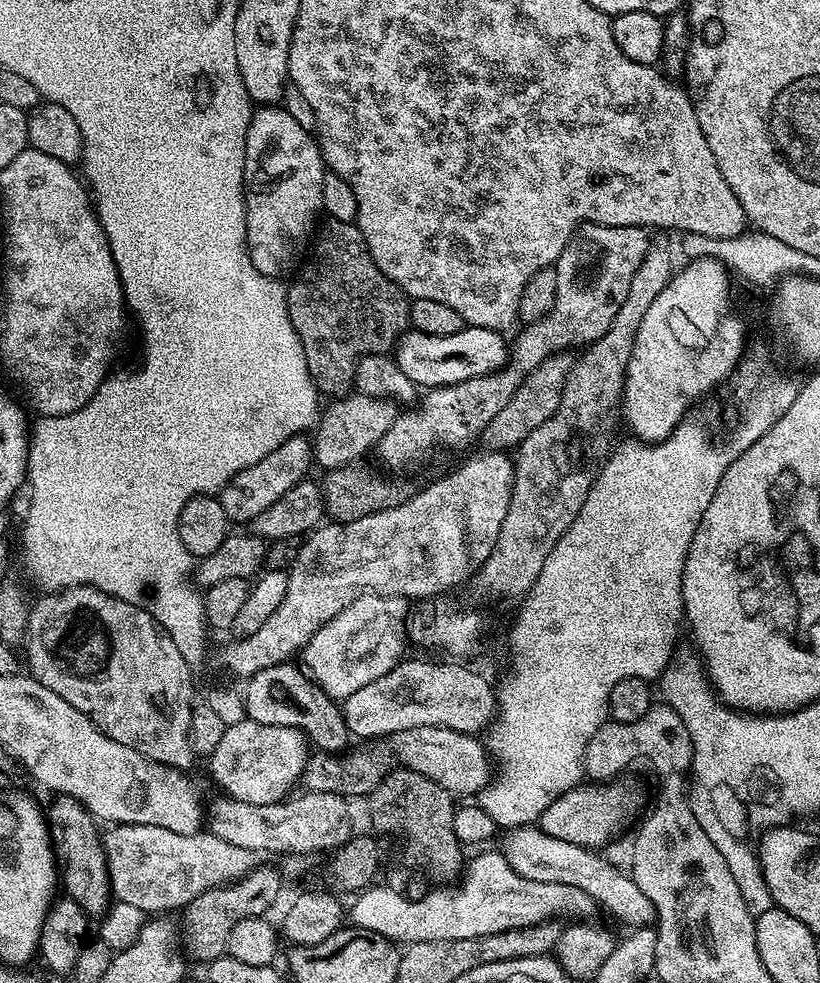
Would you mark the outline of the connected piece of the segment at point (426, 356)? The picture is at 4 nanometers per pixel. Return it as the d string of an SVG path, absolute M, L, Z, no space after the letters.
M465 326L458 334L422 334L409 330L396 341L394 359L396 364L416 384L417 389L441 388L470 378L499 372L508 363L510 344L504 332L495 332L489 328Z

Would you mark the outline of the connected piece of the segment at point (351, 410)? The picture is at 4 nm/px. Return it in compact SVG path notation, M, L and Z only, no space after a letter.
M345 394L329 404L332 405L323 409L314 429L314 460L324 470L345 468L347 464L357 463L359 456L371 453L398 415L393 401L379 400L376 396Z

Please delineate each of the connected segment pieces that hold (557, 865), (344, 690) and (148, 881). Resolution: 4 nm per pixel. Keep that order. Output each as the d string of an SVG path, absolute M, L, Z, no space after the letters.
M538 826L510 828L503 835L503 856L522 878L530 878L530 882L558 882L566 886L578 886L578 890L585 892L599 907L601 904L616 919L629 924L629 929L655 925L656 908L650 898L638 890L627 871L619 872L610 861L600 857L599 851L583 848L574 842L562 842L562 838L554 838Z
M359 596L304 643L303 667L331 700L343 702L348 695L389 674L400 663L405 655L404 619L408 608L409 601L403 596Z
M114 824L105 829L102 847L113 897L129 906L138 906L145 914L172 914L175 908L182 910L198 894L233 884L258 864L257 853L230 845L207 830L187 836L174 834L166 826Z

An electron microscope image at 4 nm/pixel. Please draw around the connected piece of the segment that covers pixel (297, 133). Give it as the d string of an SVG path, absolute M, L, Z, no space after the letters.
M260 106L253 111L252 121L246 130L244 205L246 206L248 253L254 266L263 276L280 278L283 277L283 272L291 273L292 263L299 258L300 251L304 247L304 251L309 247L310 237L317 227L316 215L321 215L324 207L322 178L325 171L324 155L320 152L317 137L311 132L302 130L302 126L298 126L297 119L292 118L285 108Z

